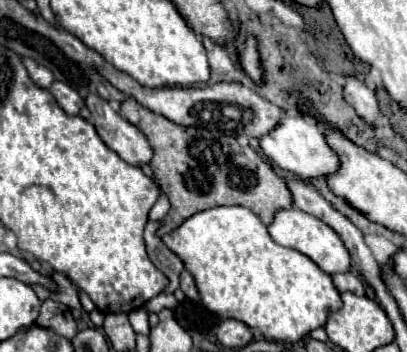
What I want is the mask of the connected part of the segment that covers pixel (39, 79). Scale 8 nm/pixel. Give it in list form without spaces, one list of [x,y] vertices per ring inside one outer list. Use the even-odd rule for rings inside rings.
[[[22,58],[22,62],[24,62],[24,66],[26,66],[26,70],[28,70],[30,78],[32,78],[32,82],[36,82],[36,86],[48,88],[48,86],[52,84],[54,76],[52,76],[52,72],[50,72],[46,66],[38,64],[38,62],[32,60],[32,58]]]

